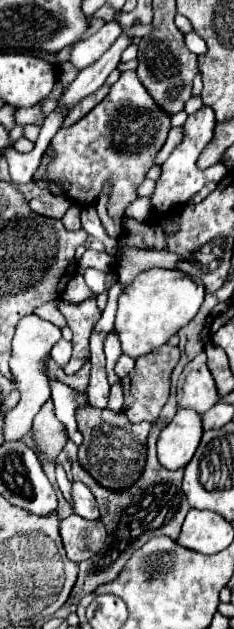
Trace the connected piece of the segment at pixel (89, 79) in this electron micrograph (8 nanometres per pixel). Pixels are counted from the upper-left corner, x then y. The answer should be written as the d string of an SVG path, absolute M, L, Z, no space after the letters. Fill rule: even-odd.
M120 36L112 48L96 62L96 64L90 64L86 66L84 70L78 72L76 80L70 84L70 88L66 90L66 94L62 96L60 104L68 104L68 106L74 106L78 104L82 98L86 98L88 94L96 92L104 80L108 78L108 74L118 66L120 62L120 54L126 50L126 46L130 46L130 38L128 36Z

